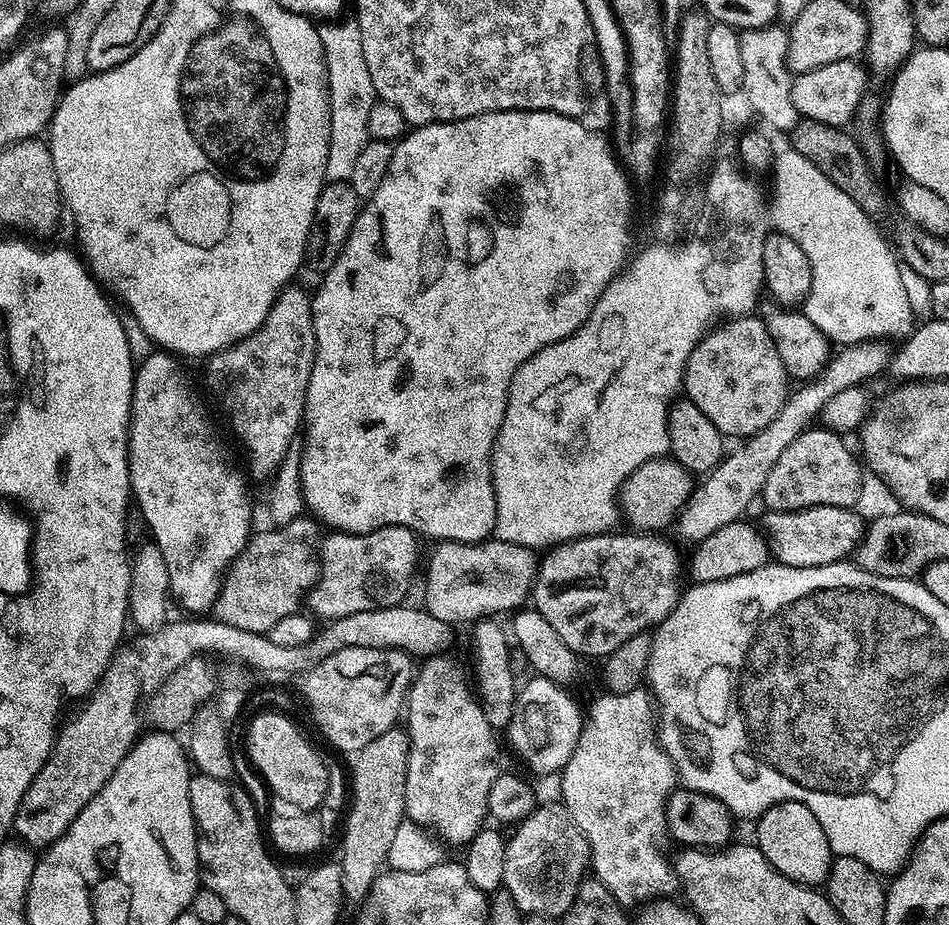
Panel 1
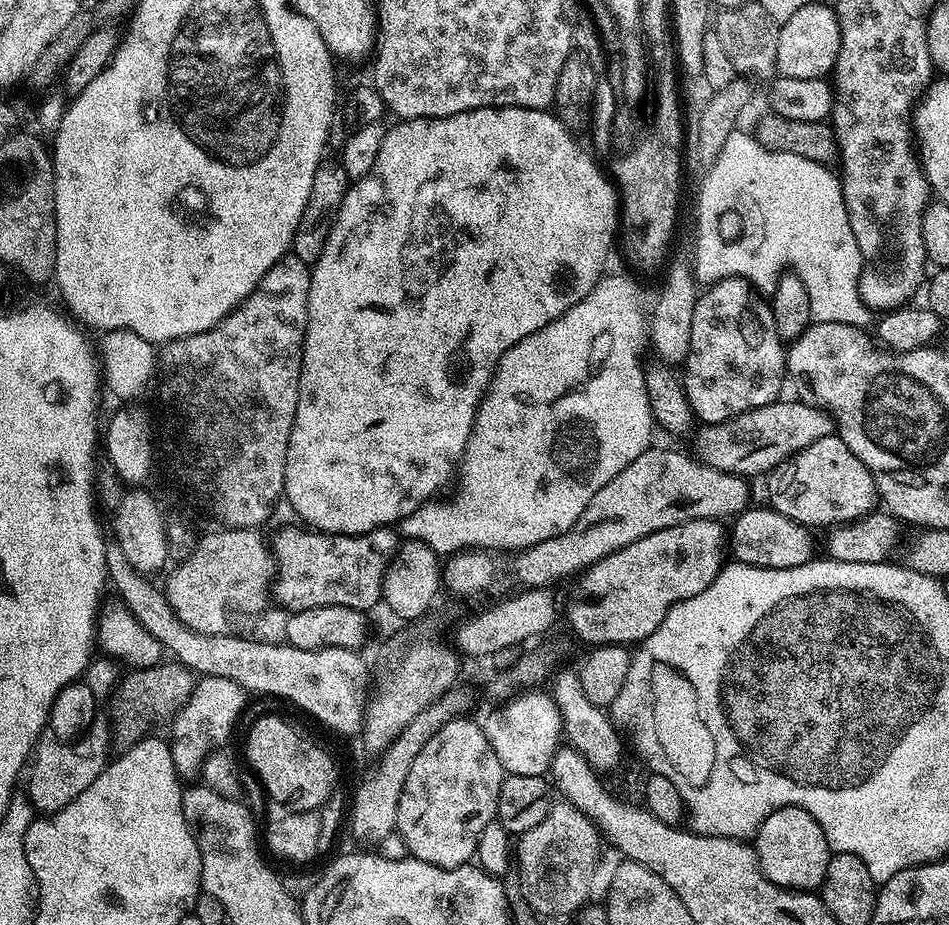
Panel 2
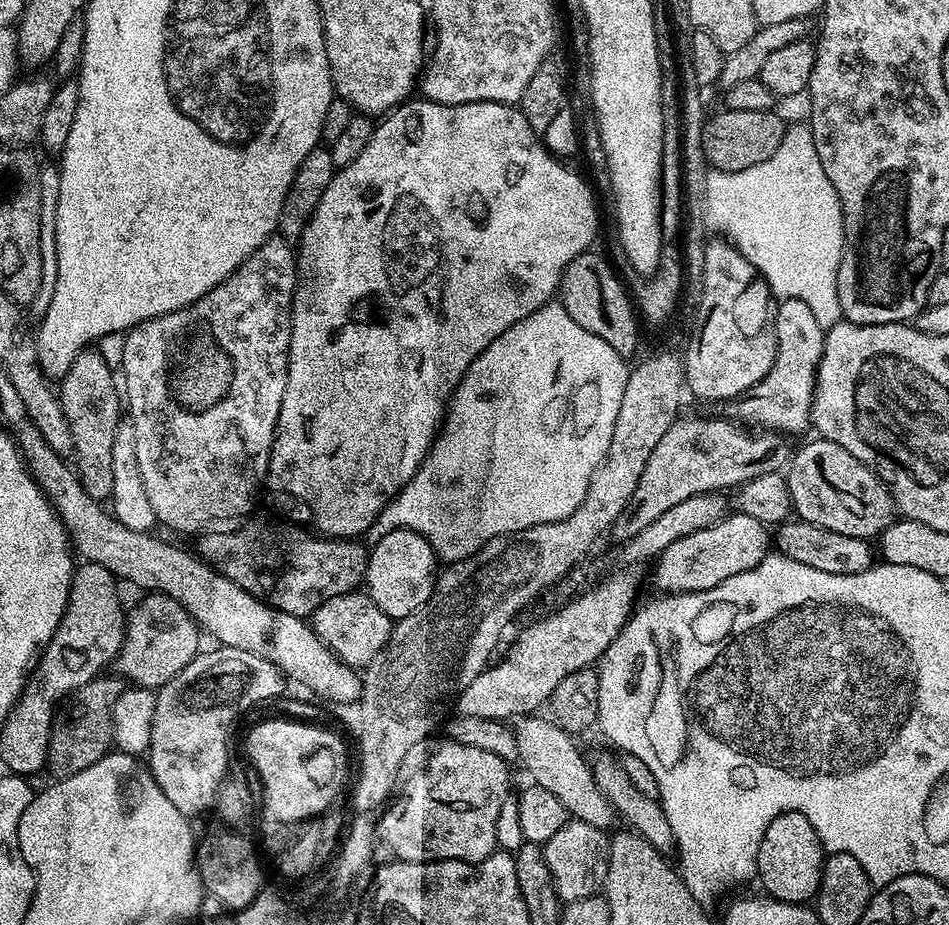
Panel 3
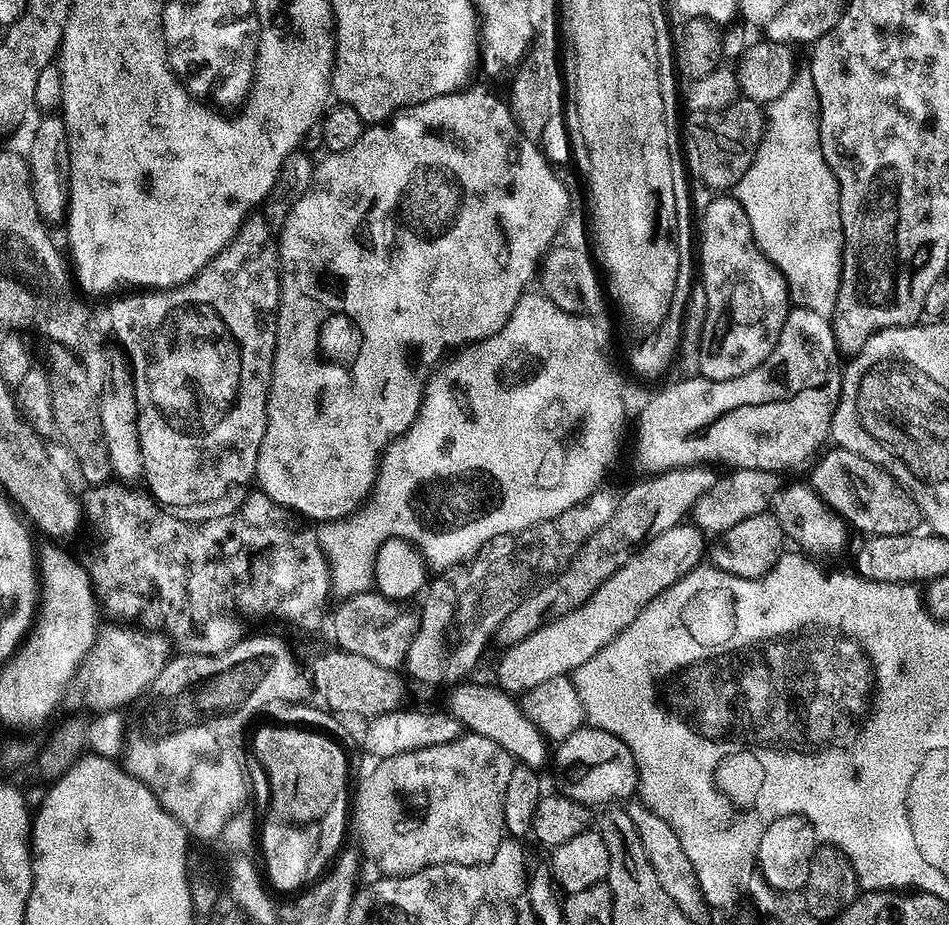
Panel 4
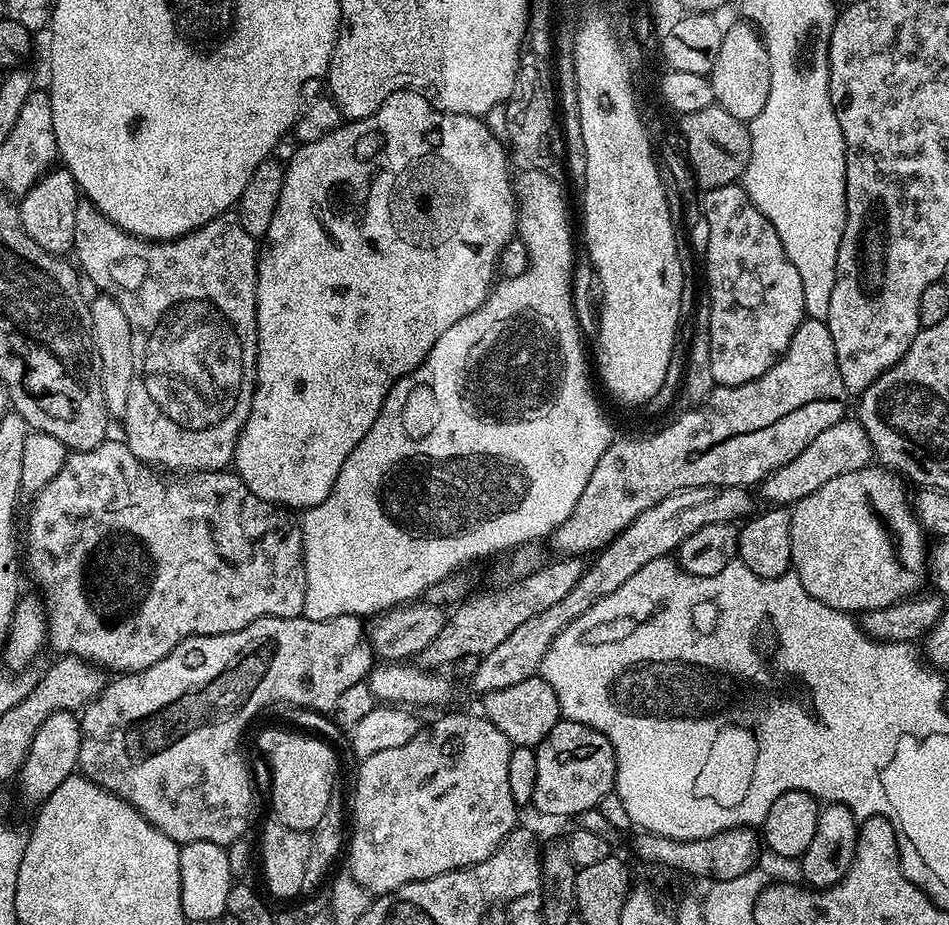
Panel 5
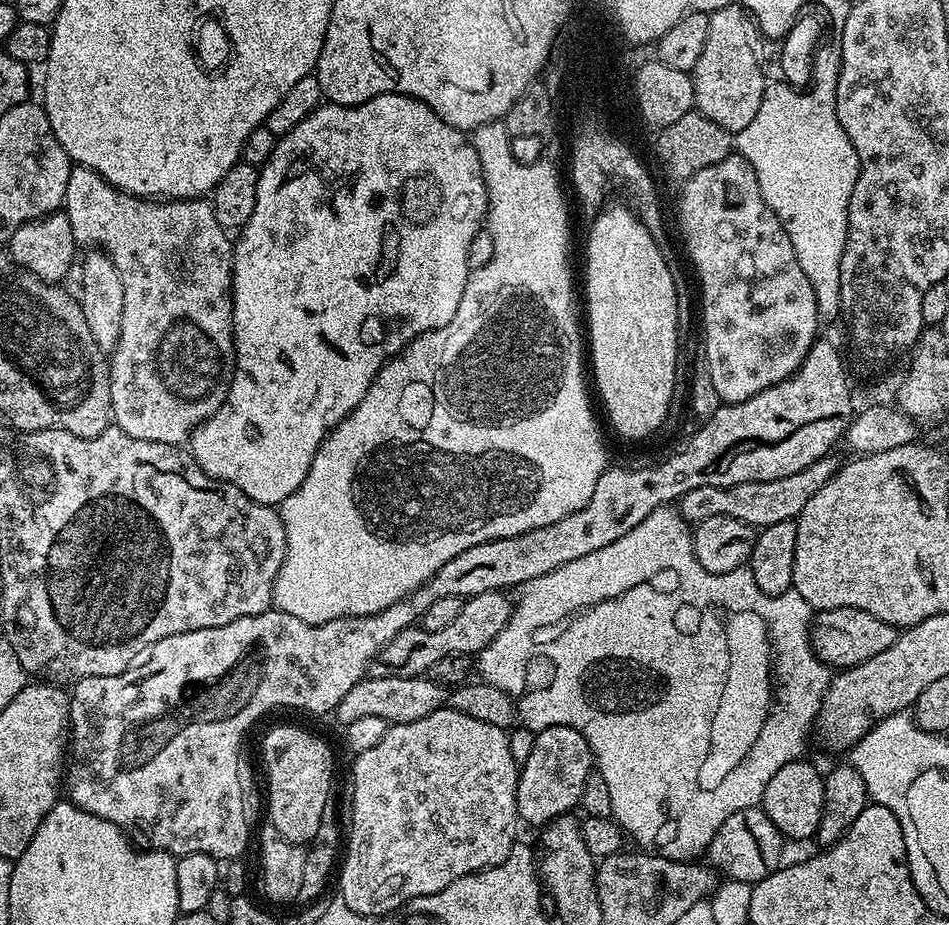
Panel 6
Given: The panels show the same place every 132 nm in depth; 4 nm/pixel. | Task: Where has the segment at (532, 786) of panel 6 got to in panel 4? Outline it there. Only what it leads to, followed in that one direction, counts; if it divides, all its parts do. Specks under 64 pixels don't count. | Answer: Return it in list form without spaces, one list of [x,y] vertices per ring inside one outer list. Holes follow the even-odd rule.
[[[583,726],[574,730],[565,740],[557,743],[554,748],[554,755],[550,760],[551,768],[553,774],[556,775],[557,786],[555,787],[563,795],[574,799],[575,802],[589,806],[608,806],[613,802],[628,802],[638,792],[638,772],[634,762],[634,754],[630,754],[630,746],[626,746],[626,742],[622,742],[622,738],[618,738],[601,728]]]

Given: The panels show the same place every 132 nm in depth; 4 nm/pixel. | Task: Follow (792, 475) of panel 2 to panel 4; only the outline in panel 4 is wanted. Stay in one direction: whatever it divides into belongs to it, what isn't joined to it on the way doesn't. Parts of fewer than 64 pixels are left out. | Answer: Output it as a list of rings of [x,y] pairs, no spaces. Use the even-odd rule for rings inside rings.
[[[836,446],[818,464],[810,487],[845,521],[857,524],[868,536],[910,536],[922,524],[920,507],[885,468]]]

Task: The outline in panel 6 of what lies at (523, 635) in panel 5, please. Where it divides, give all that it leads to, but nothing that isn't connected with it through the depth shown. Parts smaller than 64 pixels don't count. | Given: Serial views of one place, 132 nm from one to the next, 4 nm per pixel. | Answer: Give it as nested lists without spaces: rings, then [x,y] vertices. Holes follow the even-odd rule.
[[[836,454],[824,456],[818,462],[806,466],[806,470],[798,470],[798,474],[790,474],[786,478],[774,478],[770,482],[738,482],[738,486],[702,486],[697,490],[688,491],[678,502],[681,516],[690,524],[697,524],[706,518],[726,516],[738,518],[754,529],[774,526],[777,522],[795,520],[802,506],[834,478],[834,474],[842,467],[842,460]],[[367,676],[359,680],[346,696],[340,700],[334,713],[340,725],[347,726],[355,719],[380,717],[389,725],[405,724],[436,712],[447,703],[447,689],[439,681],[426,676],[408,678],[386,678]]]

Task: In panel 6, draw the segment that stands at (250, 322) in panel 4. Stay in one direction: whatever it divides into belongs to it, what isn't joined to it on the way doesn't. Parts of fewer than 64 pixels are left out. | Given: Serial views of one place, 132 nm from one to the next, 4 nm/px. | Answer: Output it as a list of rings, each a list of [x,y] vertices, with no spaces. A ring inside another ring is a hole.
[[[73,167],[70,178],[66,182],[66,194],[62,211],[70,218],[70,230],[74,234],[77,245],[98,246],[114,262],[114,270],[122,278],[122,330],[118,334],[116,349],[110,353],[108,373],[110,374],[110,402],[112,403],[112,419],[115,427],[120,428],[130,438],[142,438],[146,442],[166,442],[183,445],[191,437],[194,429],[203,424],[223,406],[228,399],[228,387],[232,384],[232,369],[236,347],[232,337],[232,250],[234,240],[226,229],[218,222],[211,203],[207,199],[164,200],[131,196],[121,188],[108,184],[94,170]]]

